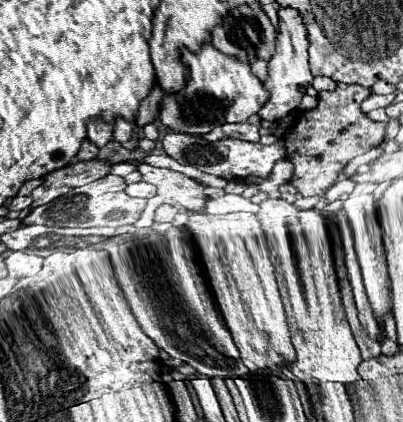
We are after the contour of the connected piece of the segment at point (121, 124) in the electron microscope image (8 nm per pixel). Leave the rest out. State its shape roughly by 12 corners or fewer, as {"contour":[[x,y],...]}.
{"contour":[[116,119],[114,141],[124,143],[132,137],[134,125]]}

